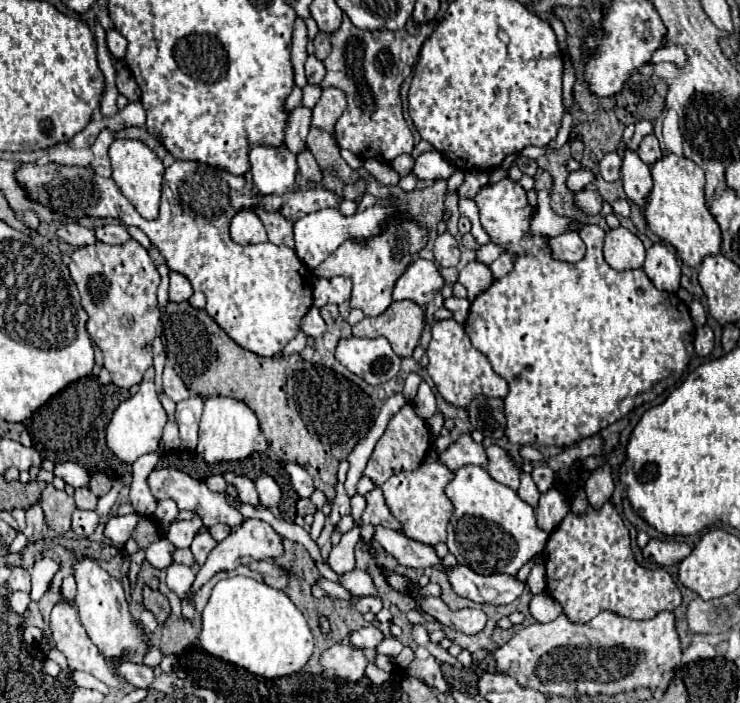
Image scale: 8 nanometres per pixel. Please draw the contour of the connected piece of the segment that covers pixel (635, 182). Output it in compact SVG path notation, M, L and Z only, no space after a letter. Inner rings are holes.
M624 149L622 153L622 167L620 167L624 191L628 199L632 199L636 205L644 207L646 197L652 189L652 177L650 177L650 165L646 165L636 151Z

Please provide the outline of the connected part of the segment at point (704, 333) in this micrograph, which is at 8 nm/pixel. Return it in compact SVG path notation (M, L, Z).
M708 325L696 329L694 347L696 347L696 353L700 357L708 357L712 353L712 349L714 349L714 333L712 333L712 329Z

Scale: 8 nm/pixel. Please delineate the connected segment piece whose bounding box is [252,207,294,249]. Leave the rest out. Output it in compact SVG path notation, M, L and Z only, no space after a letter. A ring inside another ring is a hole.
M252 209L254 213L258 213L260 221L264 223L266 227L266 233L268 233L268 239L276 245L286 245L290 249L294 249L294 241L290 241L290 227L292 223L288 219L284 219L280 213L268 213L264 209Z

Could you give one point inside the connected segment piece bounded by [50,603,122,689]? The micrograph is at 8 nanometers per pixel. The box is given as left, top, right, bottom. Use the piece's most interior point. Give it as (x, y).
(71, 639)

